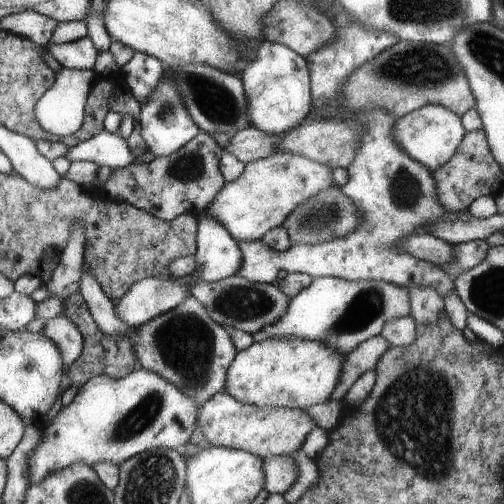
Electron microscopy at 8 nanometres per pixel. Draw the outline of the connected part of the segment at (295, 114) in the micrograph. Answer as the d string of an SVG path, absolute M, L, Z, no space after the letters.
M262 41L257 48L256 60L251 60L250 68L246 68L240 76L248 97L250 126L270 134L280 134L298 126L312 114L313 98L307 57L300 56L288 45Z

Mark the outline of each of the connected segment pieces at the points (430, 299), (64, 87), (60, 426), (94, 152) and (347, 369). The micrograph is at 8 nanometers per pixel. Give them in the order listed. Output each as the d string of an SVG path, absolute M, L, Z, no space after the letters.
M410 288L411 317L420 324L434 322L445 308L445 300L434 288Z
M62 67L56 72L55 84L37 101L35 114L38 123L51 134L68 137L75 134L85 118L85 105L97 74L89 69L68 69Z
M142 366L121 379L95 376L83 384L71 404L61 408L58 415L51 418L52 422L43 428L42 442L30 456L30 486L40 484L52 472L62 472L78 462L94 466L100 460L108 460L120 466L151 448L178 449L194 434L199 408L199 401L188 396L183 388Z
M110 125L99 135L72 147L69 152L66 152L65 158L70 163L89 161L98 167L106 166L110 169L126 167L137 160L134 154L131 154L126 138L113 131Z
M372 336L364 340L356 350L352 350L348 358L342 364L342 374L338 378L338 384L330 396L330 400L342 401L352 385L362 374L376 368L382 354L390 348L390 344L380 336Z

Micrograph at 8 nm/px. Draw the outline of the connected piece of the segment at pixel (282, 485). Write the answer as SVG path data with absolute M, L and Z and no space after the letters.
M292 455L264 458L264 472L266 474L264 488L269 494L280 494L280 496L284 496L298 478L296 460Z

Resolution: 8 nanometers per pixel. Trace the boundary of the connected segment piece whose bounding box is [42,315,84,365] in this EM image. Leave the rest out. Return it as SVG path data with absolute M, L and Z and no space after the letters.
M60 315L46 320L42 334L50 340L55 340L55 343L59 345L64 364L71 365L82 354L84 336L80 334L78 326L74 322L70 322L68 318Z

